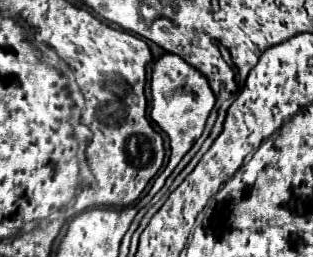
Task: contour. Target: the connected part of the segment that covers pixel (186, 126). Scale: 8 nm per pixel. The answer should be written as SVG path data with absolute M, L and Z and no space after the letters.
M161 54L151 62L151 78L149 78L149 118L151 122L169 136L169 162L163 174L171 174L181 158L191 150L193 142L201 136L205 120L215 104L215 94L211 92L207 78L181 60L175 54Z

